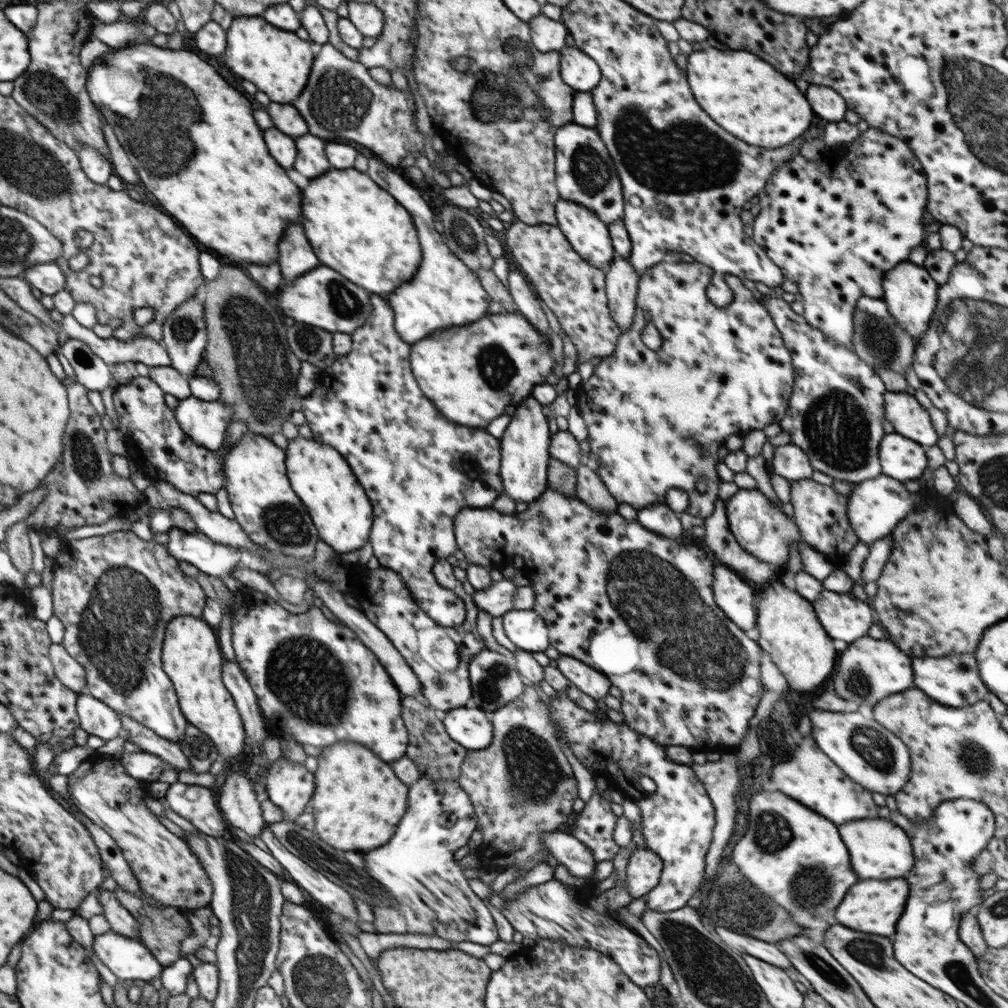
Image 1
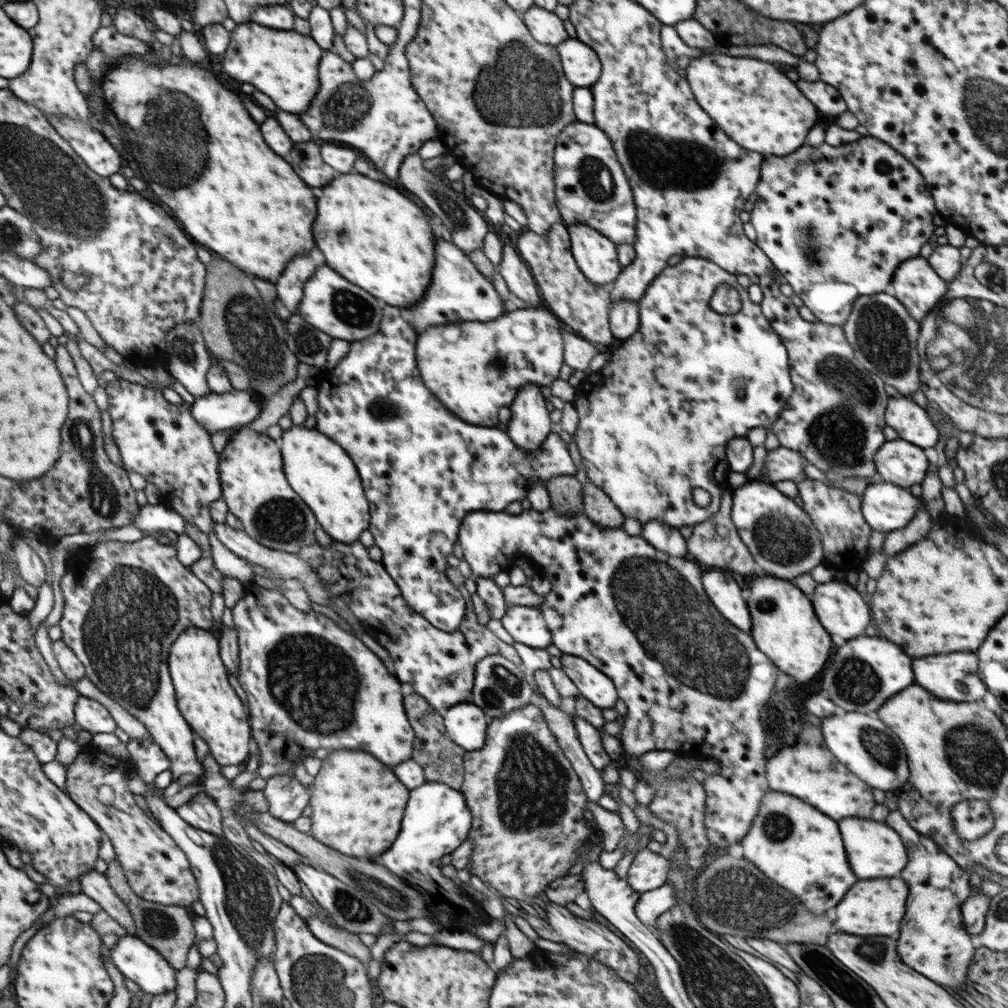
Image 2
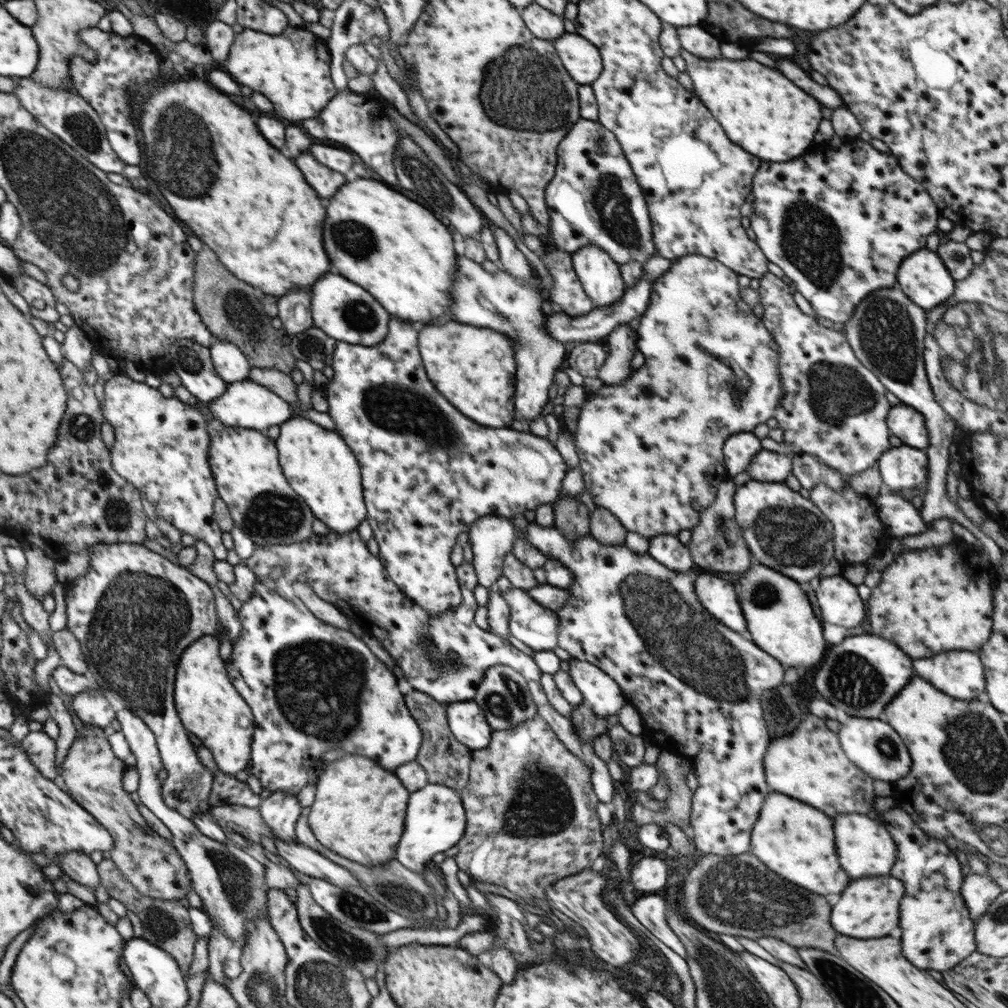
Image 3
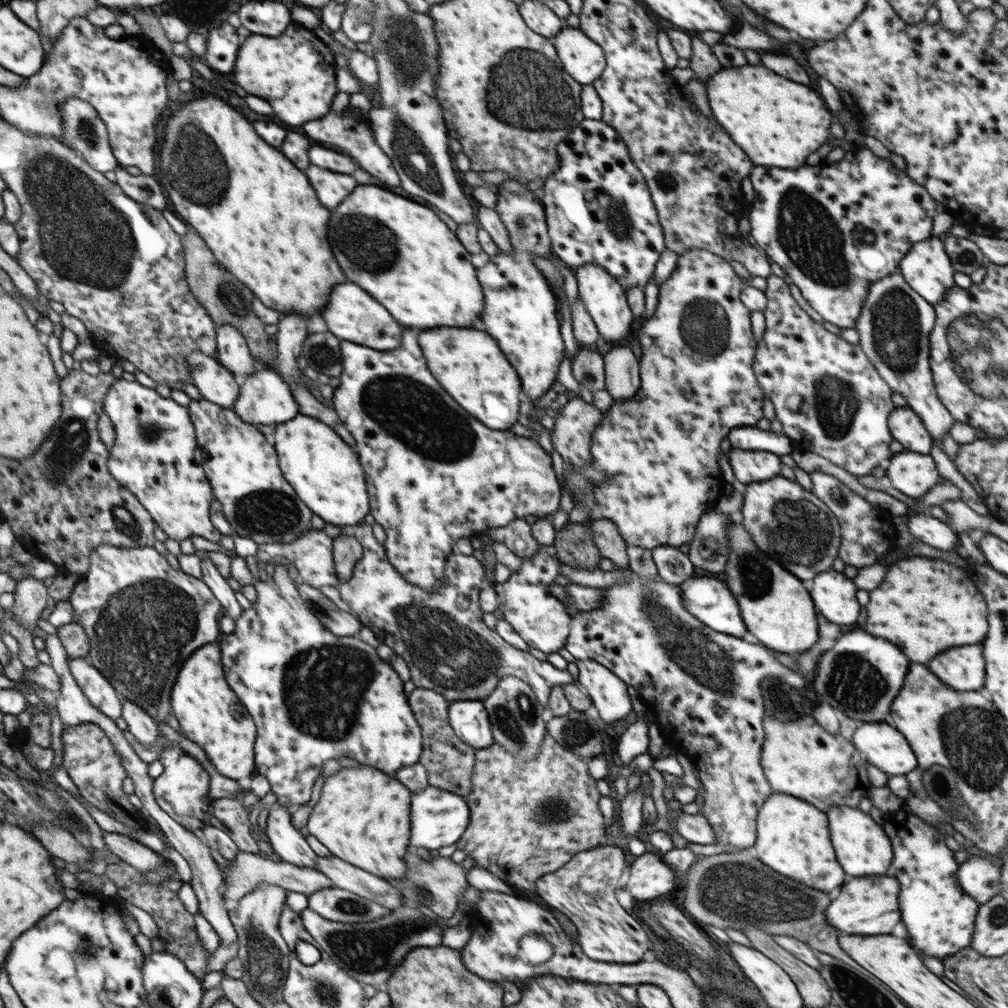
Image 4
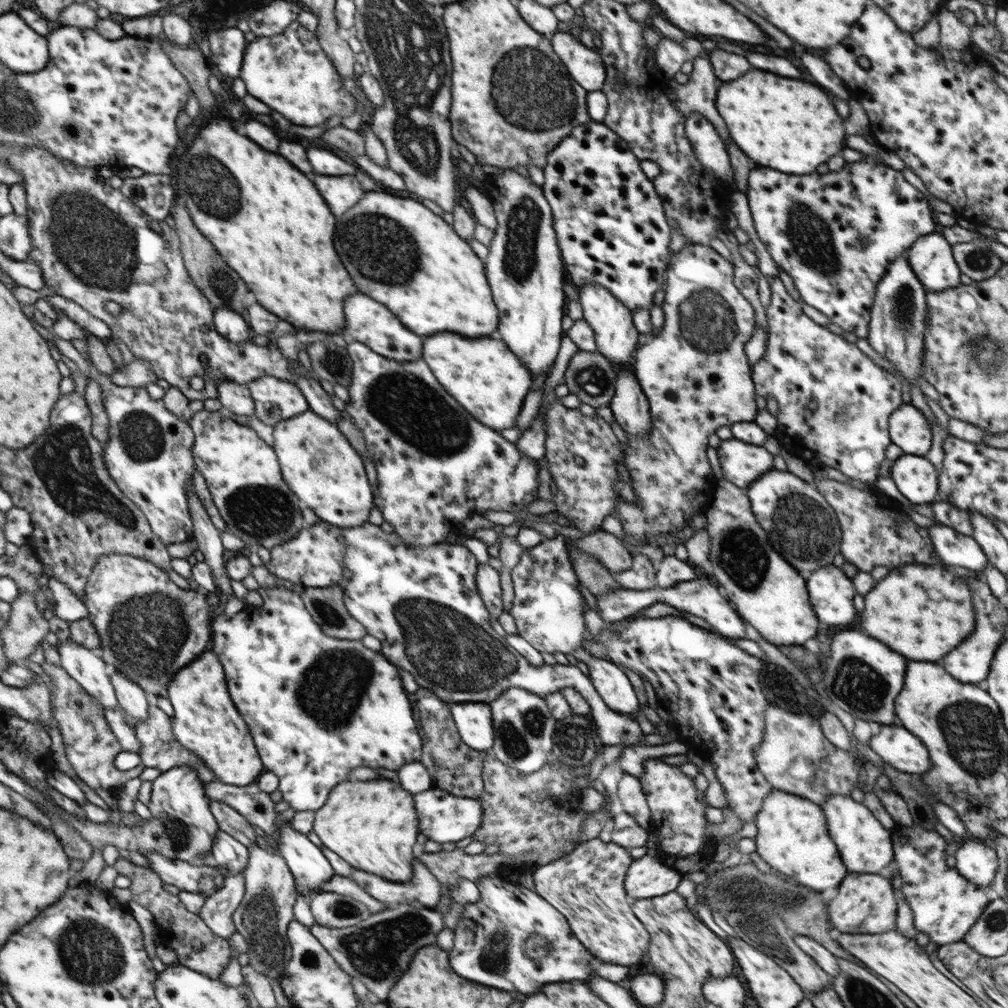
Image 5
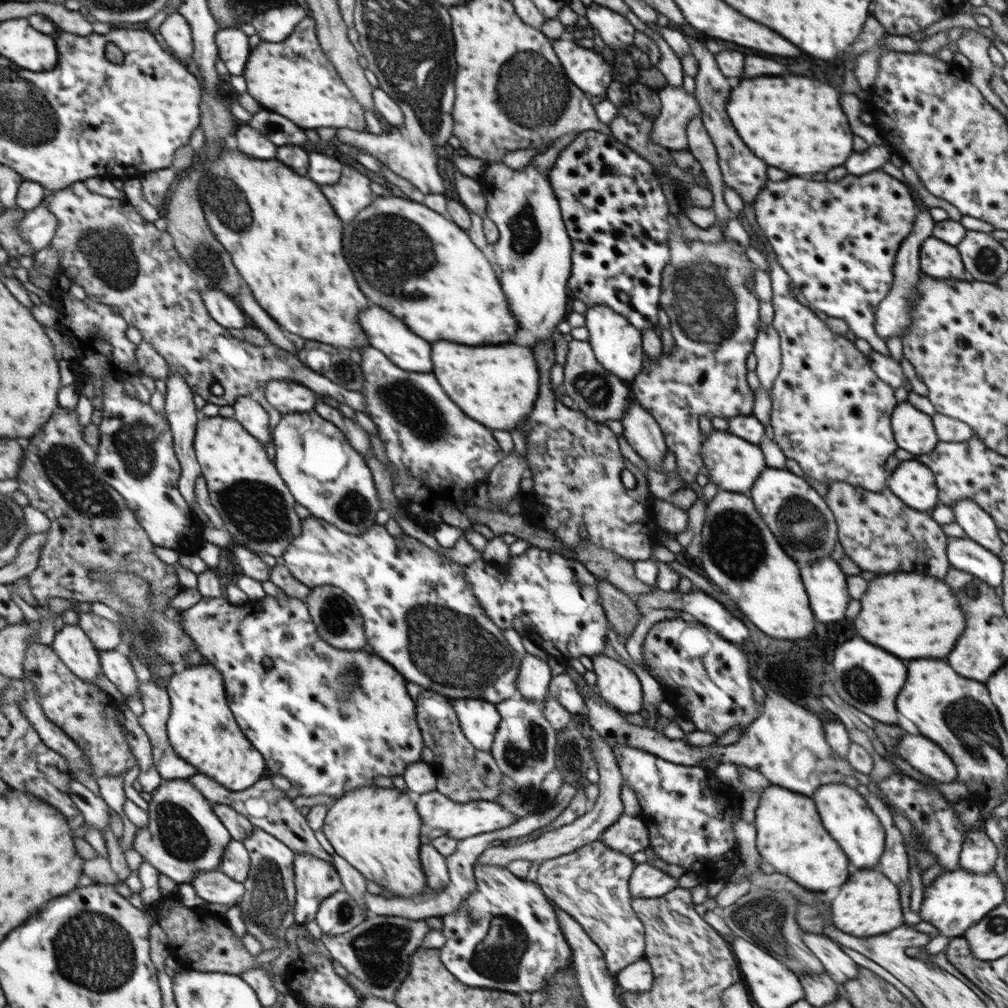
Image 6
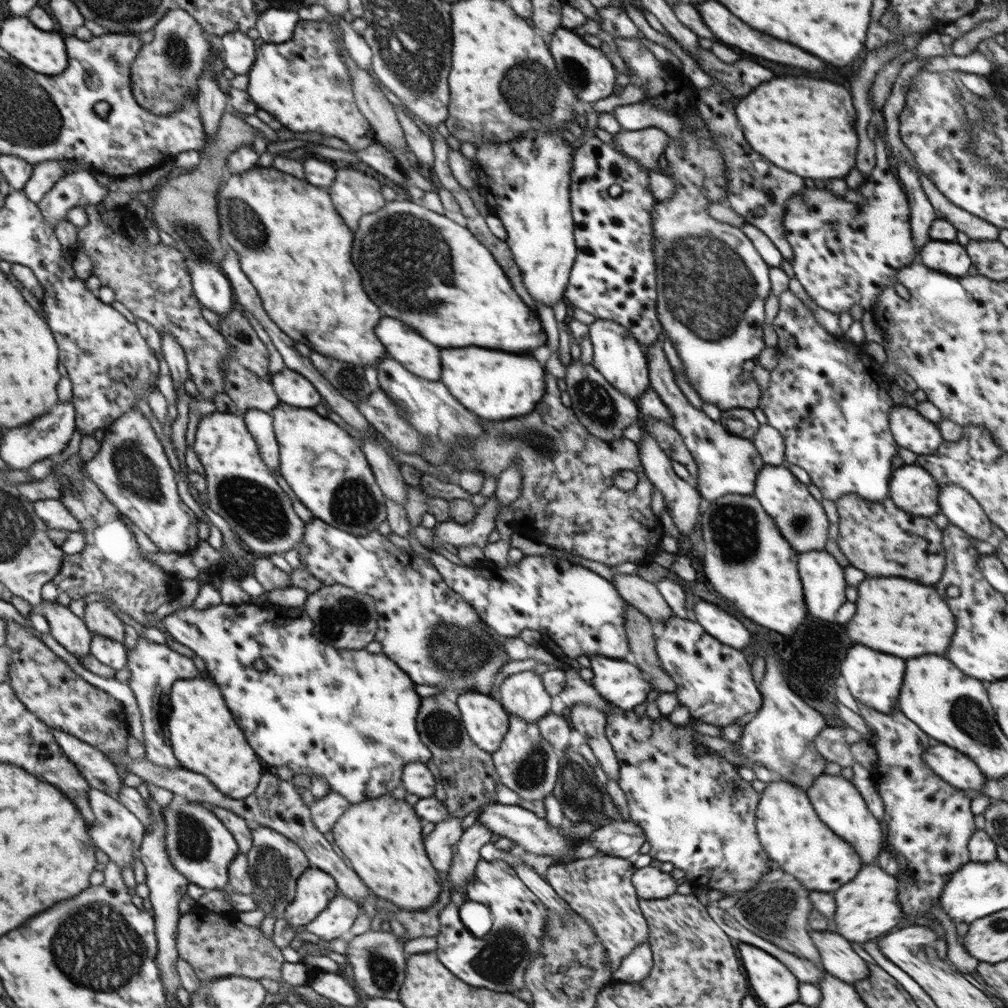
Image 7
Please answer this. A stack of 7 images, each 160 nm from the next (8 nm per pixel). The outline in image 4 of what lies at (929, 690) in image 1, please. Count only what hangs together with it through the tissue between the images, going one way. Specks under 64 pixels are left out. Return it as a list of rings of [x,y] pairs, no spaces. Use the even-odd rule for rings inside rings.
[[[982,644],[952,648],[934,658],[928,668],[954,690],[980,690],[986,678]]]

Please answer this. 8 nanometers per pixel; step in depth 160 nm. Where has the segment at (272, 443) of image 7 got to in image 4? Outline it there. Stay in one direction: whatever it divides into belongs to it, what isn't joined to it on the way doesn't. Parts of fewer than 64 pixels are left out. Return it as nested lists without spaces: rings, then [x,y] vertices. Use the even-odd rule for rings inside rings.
[[[194,352],[186,357],[186,366],[193,384],[204,399],[224,408],[233,408],[239,397],[240,386],[232,373],[217,360],[200,352]]]

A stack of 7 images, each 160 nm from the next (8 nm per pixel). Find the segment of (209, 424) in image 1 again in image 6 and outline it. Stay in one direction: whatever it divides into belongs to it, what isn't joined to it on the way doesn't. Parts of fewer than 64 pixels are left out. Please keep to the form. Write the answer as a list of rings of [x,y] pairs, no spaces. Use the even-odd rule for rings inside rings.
[[[269,380],[266,383],[266,400],[281,414],[312,411],[317,395],[307,386],[291,380]]]

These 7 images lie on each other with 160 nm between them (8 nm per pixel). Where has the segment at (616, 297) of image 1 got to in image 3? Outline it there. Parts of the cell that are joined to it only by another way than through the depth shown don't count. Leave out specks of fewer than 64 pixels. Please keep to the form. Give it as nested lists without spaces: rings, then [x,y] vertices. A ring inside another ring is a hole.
[[[625,323],[608,335],[608,356],[598,376],[603,384],[623,384],[631,377],[631,362],[637,347],[635,329],[635,323]]]

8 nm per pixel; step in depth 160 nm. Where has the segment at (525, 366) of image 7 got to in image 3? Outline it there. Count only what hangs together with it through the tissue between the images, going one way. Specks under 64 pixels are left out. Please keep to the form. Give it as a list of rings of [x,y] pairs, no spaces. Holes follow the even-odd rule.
[[[446,322],[440,326],[426,326],[418,336],[418,348],[422,354],[424,368],[428,378],[436,384],[436,388],[470,420],[487,428],[511,428],[514,425],[514,393],[516,374],[516,351],[512,341],[498,331],[488,328],[472,328],[460,322]]]

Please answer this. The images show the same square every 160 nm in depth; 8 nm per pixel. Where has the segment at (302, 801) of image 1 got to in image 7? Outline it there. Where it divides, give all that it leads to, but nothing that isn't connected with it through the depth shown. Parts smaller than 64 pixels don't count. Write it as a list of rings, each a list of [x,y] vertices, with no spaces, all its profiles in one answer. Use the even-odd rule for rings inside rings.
[[[310,866],[297,880],[295,897],[284,912],[284,920],[292,926],[306,926],[326,909],[339,888],[332,875]]]

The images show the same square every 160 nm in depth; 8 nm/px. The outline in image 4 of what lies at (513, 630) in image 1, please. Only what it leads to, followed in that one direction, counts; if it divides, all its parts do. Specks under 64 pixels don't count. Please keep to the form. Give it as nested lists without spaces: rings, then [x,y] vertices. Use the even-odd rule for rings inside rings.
[[[541,545],[534,556],[523,559],[518,572],[512,573],[506,582],[492,584],[503,618],[513,626],[530,648],[546,654],[558,653],[558,650],[564,648],[570,632],[571,612],[566,610],[563,602],[554,597],[548,589],[560,576],[560,563],[554,545]]]

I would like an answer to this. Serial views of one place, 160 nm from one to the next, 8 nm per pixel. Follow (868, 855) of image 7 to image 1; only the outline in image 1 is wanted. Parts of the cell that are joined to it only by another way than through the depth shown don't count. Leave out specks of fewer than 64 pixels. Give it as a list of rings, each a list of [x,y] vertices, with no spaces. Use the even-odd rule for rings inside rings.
[[[870,818],[870,820],[852,820],[842,826],[838,826],[840,836],[844,844],[848,846],[850,858],[852,858],[852,868],[860,878],[876,878],[876,880],[886,880],[886,878],[900,878],[910,872],[914,866],[912,842],[908,840],[906,832],[898,828],[888,820],[880,818]]]

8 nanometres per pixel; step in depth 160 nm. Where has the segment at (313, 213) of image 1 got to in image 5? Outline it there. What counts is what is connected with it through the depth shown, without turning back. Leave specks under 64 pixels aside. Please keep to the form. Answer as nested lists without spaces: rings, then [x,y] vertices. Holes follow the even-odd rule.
[[[366,192],[364,198],[336,222],[334,244],[342,264],[360,292],[388,306],[388,310],[418,336],[436,332],[456,332],[466,338],[490,336],[496,332],[500,320],[486,278],[485,264],[472,251],[468,241],[456,234],[453,225],[448,225],[418,198],[416,200],[398,198],[386,192]]]

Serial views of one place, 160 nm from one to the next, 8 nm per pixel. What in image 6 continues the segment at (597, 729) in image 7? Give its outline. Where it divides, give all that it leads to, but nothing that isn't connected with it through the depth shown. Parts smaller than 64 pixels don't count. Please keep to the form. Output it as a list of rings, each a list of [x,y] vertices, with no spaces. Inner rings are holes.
[[[592,729],[588,738],[590,738],[590,748],[594,761],[597,762],[598,771],[600,772],[600,782],[597,783],[600,788],[600,794],[592,810],[586,812],[584,816],[580,816],[577,820],[574,820],[574,822],[563,825],[551,832],[546,832],[535,840],[528,841],[525,844],[511,845],[510,847],[503,847],[502,845],[490,846],[477,858],[478,865],[506,867],[512,860],[524,859],[530,860],[531,862],[543,862],[551,858],[556,858],[557,856],[570,854],[579,850],[582,846],[587,846],[599,840],[607,828],[612,826],[612,824],[620,818],[623,814],[623,803],[621,800],[623,777],[618,767],[614,748],[612,748],[606,740],[602,738],[602,735],[599,735],[594,729]]]

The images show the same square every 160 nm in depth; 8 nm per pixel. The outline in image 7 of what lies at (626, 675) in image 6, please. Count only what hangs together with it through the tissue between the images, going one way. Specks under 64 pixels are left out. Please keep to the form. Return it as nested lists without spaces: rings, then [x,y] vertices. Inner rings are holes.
[[[591,656],[590,668],[594,672],[593,687],[606,701],[622,710],[633,710],[646,701],[653,690],[651,683],[629,659],[615,659],[605,656]]]

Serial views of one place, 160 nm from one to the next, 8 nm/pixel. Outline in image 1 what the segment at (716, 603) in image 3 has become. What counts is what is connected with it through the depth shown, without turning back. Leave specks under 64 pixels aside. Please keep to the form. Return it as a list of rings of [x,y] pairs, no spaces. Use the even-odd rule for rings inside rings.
[[[719,564],[714,570],[712,592],[718,606],[734,624],[743,631],[757,625],[757,607],[754,606],[754,590],[740,574]]]

